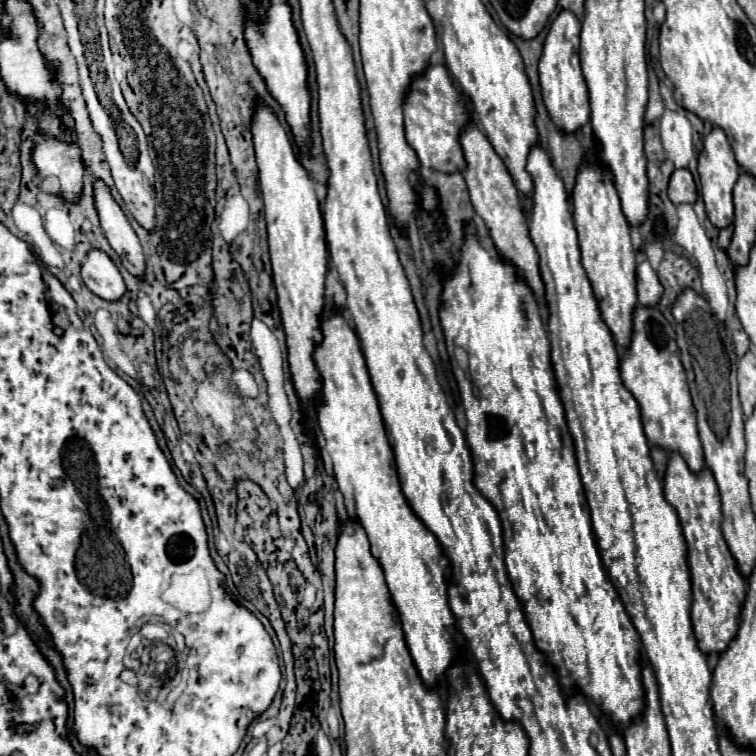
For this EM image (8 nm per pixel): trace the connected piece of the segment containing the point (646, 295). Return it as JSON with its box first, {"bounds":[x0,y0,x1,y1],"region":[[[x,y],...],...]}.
{"bounds":[638,261,662,307],"region":[[[648,261],[638,265],[638,301],[644,307],[656,307],[662,297],[662,285],[658,281],[656,271],[650,267]]]}

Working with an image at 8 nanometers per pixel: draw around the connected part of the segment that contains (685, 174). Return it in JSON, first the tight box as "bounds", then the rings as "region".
{"bounds":[668,169,698,205],"region":[[[676,169],[670,175],[668,197],[670,197],[670,201],[674,205],[680,205],[680,203],[694,205],[694,201],[698,199],[698,191],[696,191],[694,177],[692,177],[692,173],[688,169]]]}

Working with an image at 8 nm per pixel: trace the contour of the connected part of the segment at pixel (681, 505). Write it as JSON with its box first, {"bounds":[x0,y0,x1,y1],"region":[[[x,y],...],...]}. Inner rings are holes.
{"bounds":[664,453,746,655],"region":[[[678,453],[670,455],[664,477],[666,501],[678,511],[684,537],[688,543],[688,565],[692,575],[692,627],[698,647],[704,653],[720,655],[738,633],[742,601],[746,597],[746,581],[736,569],[736,561],[722,537],[722,509],[716,481],[710,471],[694,475]]]}

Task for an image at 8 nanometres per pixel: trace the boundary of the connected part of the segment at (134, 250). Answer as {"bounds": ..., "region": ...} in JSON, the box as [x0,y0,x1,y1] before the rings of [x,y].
{"bounds":[94,181,146,277],"region":[[[98,181],[94,189],[96,189],[96,209],[100,215],[100,225],[110,241],[110,247],[120,255],[122,265],[134,277],[144,277],[144,269],[146,269],[144,251],[136,233],[130,227],[128,217],[122,213],[122,209],[112,199],[108,187],[102,181]]]}

